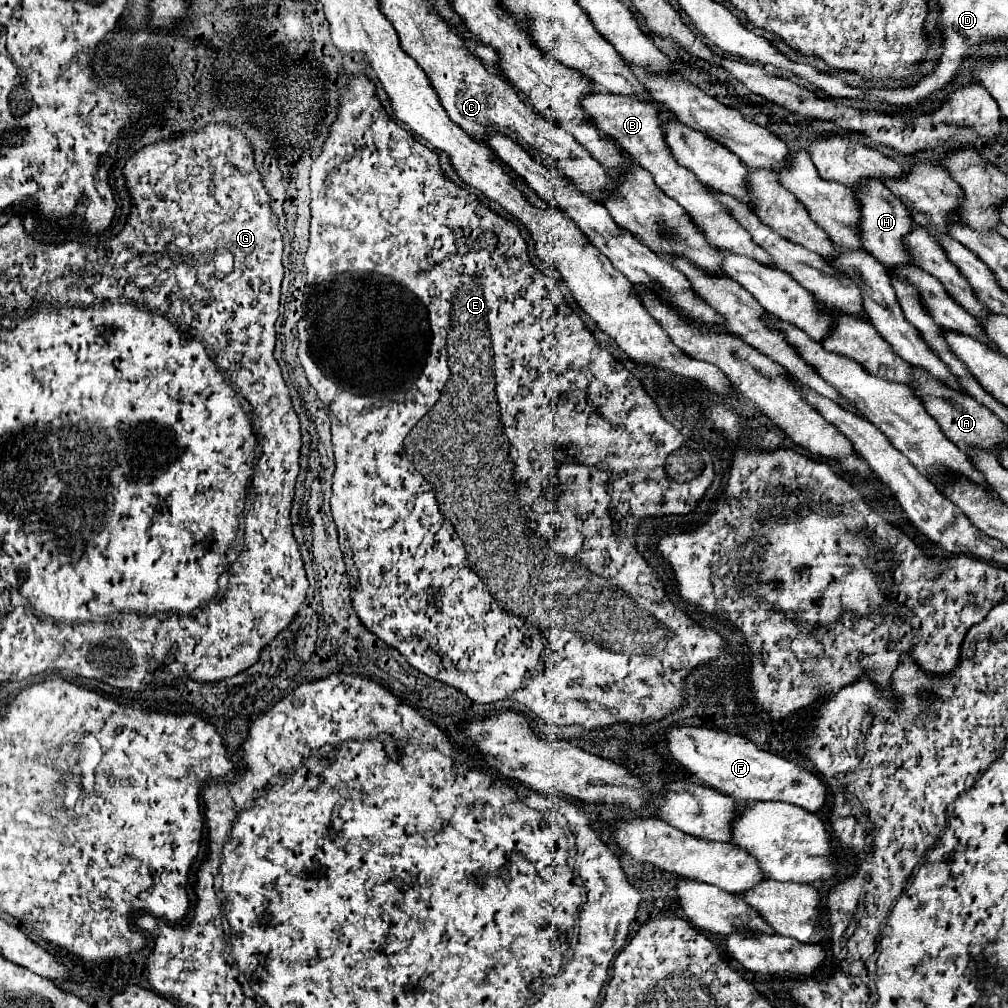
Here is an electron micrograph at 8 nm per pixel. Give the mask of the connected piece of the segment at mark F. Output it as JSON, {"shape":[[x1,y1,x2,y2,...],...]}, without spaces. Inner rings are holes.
{"shape":[[678,726,668,734,670,756,700,778,706,786,736,798,738,802,788,802,808,812,818,812,826,804,826,786,806,768,786,758,760,750,750,740,722,730,702,726]]}

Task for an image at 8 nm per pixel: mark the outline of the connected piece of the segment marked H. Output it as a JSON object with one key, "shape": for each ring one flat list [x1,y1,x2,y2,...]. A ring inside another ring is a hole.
{"shape":[[870,182,870,186,862,186,862,190,854,192,862,204,862,222,860,222,862,244,888,270,898,268,898,266,912,266,914,264,912,256,904,244,904,236,910,234,912,226,914,226,914,220,912,220,908,208,884,184],[862,190,866,190,866,194,862,194]]}

